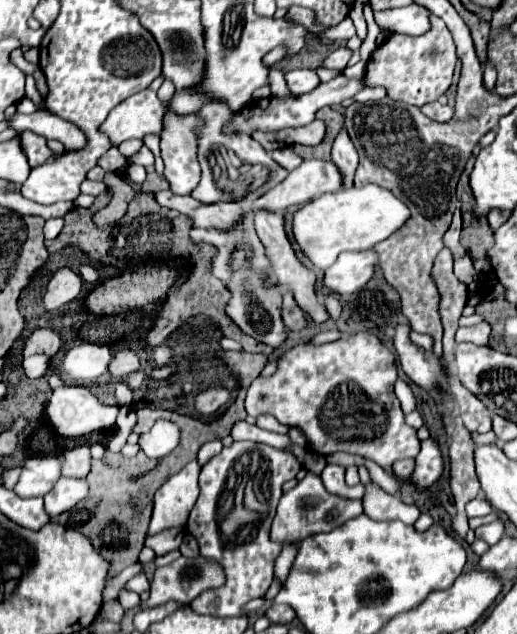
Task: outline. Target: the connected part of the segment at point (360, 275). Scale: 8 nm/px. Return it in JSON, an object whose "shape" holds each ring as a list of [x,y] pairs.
{"shape":[[[374,249],[346,251],[330,269],[326,269],[324,285],[340,295],[356,293],[372,279],[376,265],[378,253]]]}

